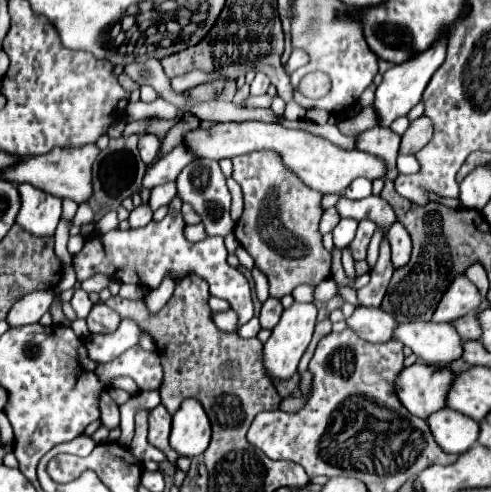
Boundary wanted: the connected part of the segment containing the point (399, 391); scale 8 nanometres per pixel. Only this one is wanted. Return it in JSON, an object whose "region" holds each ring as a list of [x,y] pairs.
{"region":[[[414,363],[398,373],[394,391],[412,415],[426,419],[432,411],[444,409],[444,391],[448,391],[452,375],[446,367]]]}

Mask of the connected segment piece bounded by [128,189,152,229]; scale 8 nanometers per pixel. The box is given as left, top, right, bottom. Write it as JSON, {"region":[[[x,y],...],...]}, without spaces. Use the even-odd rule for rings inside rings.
{"region":[[[142,189],[142,191],[140,191],[140,197],[142,197],[142,205],[136,207],[136,209],[130,213],[130,219],[128,219],[132,229],[146,227],[146,225],[152,221],[152,209],[150,209],[150,205],[148,205],[150,189]]]}

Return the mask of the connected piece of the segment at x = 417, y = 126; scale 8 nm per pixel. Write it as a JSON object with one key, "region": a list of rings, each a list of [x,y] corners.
{"region":[[[418,117],[410,123],[408,131],[402,135],[400,153],[418,153],[432,139],[432,121],[428,117]]]}

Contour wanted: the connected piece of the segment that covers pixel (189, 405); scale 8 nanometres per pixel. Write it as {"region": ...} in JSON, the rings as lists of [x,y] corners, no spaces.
{"region":[[[184,399],[180,409],[172,415],[170,445],[178,455],[196,457],[202,455],[210,443],[210,419],[196,399]]]}

